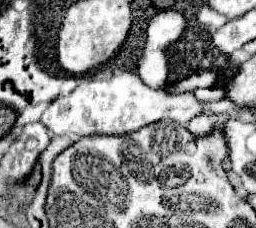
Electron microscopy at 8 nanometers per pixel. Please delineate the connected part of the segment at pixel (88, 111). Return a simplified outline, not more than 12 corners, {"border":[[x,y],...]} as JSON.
{"border":[[112,68],[78,78],[40,121],[52,133],[124,135],[208,111],[192,93]]}

